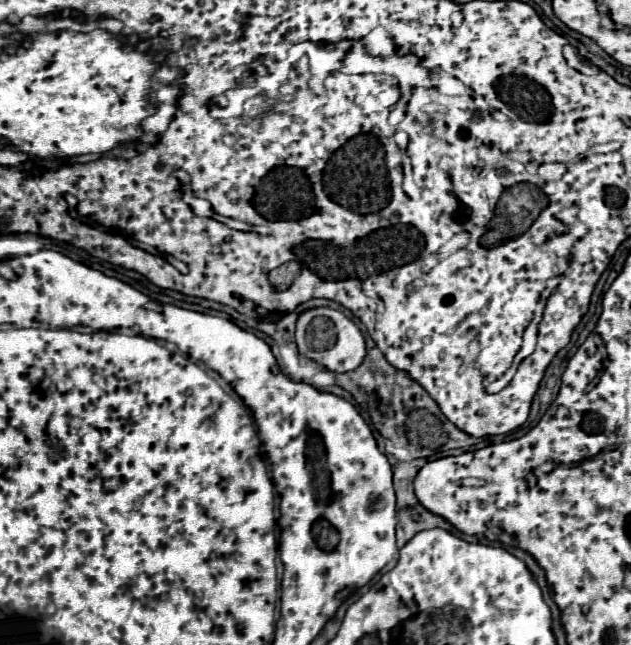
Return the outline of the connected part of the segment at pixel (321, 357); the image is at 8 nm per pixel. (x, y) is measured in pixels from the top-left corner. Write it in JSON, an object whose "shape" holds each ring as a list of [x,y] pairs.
{"shape":[[[313,307],[313,309],[303,311],[297,317],[295,341],[297,341],[297,349],[301,355],[321,363],[323,367],[335,373],[357,369],[365,357],[365,339],[359,327],[345,313],[331,309],[331,307]]]}

